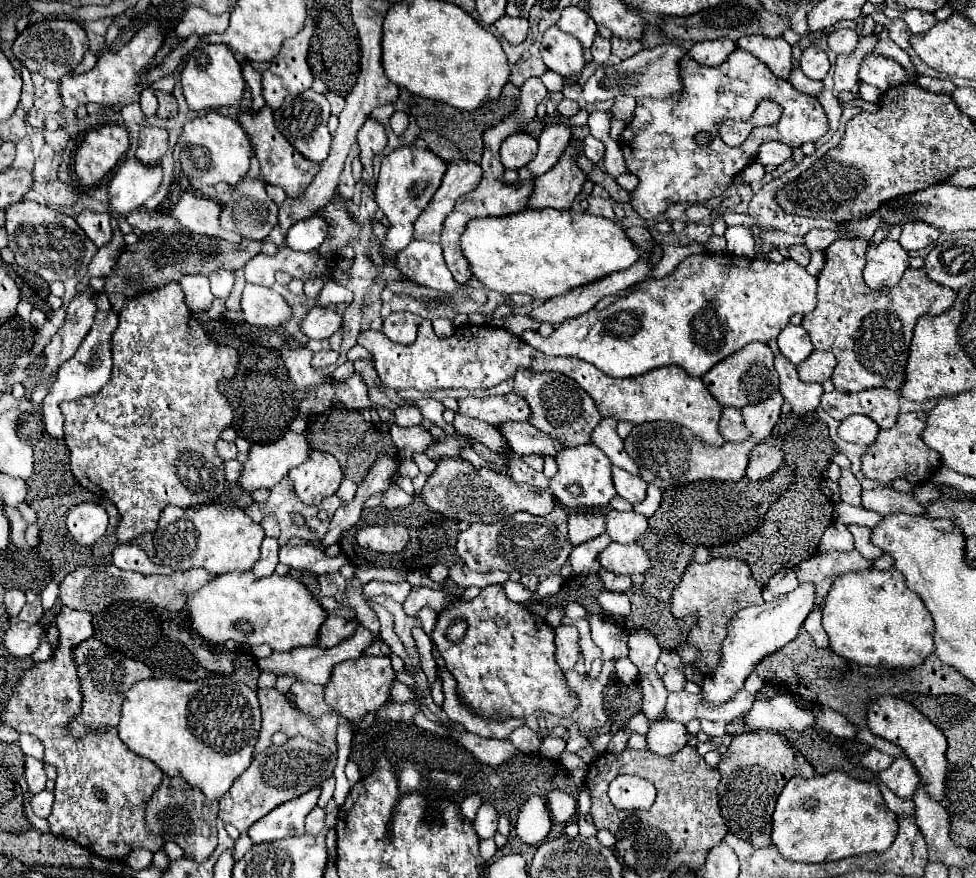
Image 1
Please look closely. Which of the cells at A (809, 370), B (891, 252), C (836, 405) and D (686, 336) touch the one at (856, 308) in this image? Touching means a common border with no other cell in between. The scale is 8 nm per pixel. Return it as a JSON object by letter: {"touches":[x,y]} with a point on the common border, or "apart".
{"A":{"touches":[833,355]},"B":{"touches":[862,271]},"C":{"touches":[866,389]},"D":{"touches":[817,298]}}

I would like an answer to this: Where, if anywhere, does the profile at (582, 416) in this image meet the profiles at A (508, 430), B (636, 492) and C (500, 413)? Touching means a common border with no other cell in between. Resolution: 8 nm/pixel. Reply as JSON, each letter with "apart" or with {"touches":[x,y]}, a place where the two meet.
{"A":{"touches":[545,433]},"B":"apart","C":{"touches":[525,403]}}

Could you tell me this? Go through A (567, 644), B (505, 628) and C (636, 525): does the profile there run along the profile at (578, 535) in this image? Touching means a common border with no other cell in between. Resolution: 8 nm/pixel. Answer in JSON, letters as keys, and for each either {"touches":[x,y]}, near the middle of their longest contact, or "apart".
{"A":"apart","B":"apart","C":{"touches":[605,522]}}

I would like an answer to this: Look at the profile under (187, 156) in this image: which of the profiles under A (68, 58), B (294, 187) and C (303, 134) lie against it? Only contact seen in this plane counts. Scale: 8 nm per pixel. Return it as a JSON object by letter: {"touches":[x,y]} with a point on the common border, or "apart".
{"A":"apart","B":{"touches":[247,135]},"C":"apart"}

